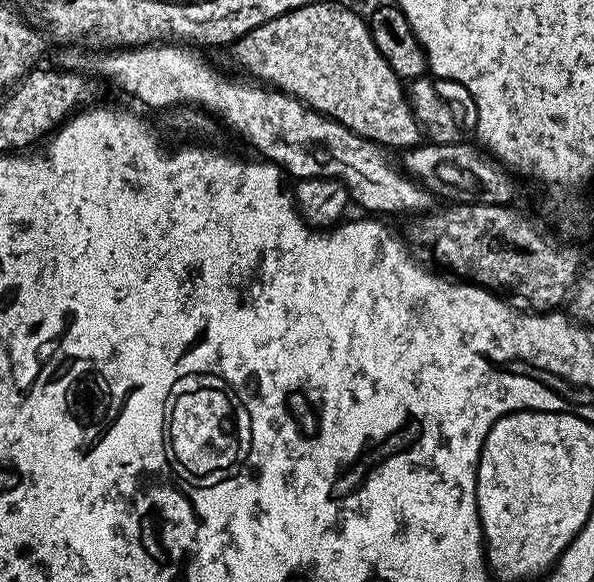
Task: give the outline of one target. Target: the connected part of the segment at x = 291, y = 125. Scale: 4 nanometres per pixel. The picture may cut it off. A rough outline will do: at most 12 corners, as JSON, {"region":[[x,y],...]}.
{"region":[[69,45],[149,107],[221,118],[294,180],[339,180],[377,217],[429,190],[380,143],[293,95],[216,71],[192,46]]}

